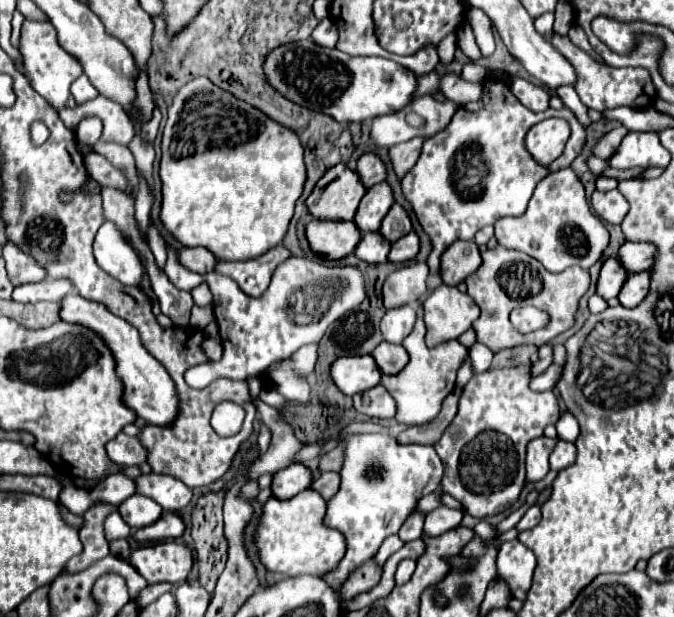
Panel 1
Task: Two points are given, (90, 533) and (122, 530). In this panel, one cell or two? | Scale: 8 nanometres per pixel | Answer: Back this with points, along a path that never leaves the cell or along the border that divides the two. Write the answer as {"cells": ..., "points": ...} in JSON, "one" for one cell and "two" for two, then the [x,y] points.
{"cells":"two","points":[[110,542],[105,538],[104,528],[102,527],[102,521],[104,521],[104,519],[111,512],[118,510]]}

